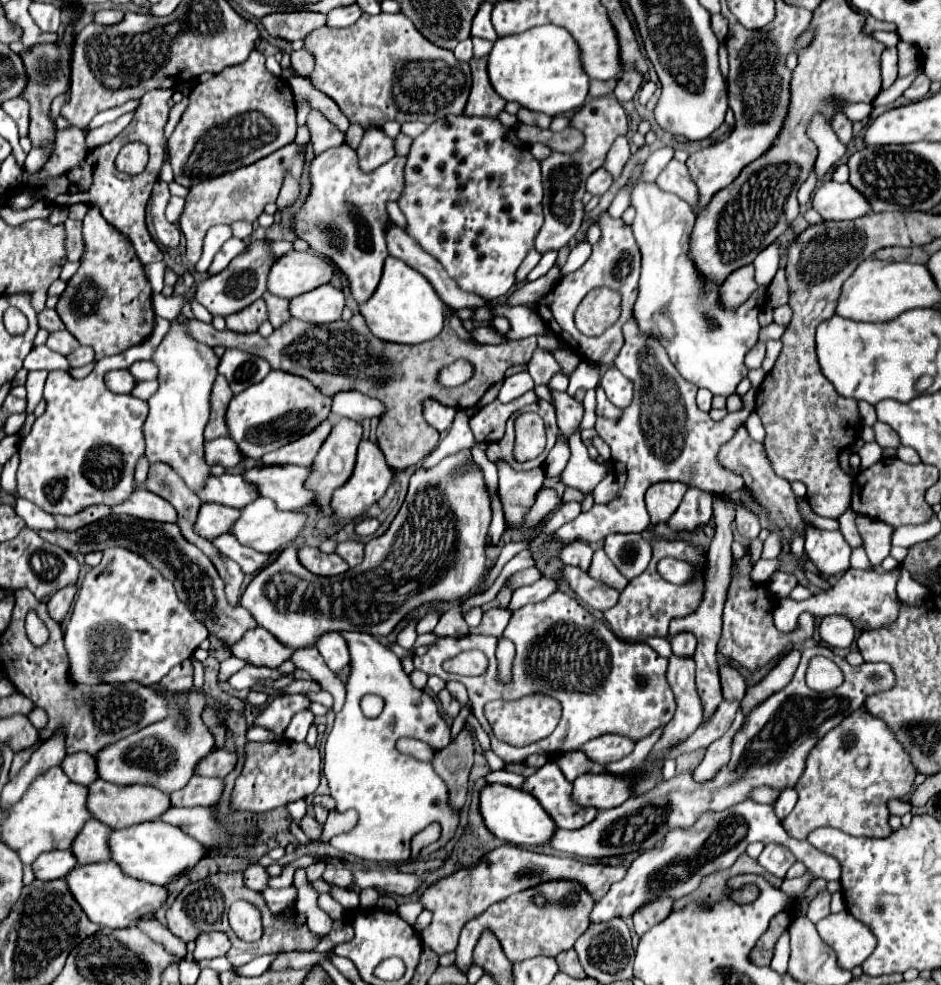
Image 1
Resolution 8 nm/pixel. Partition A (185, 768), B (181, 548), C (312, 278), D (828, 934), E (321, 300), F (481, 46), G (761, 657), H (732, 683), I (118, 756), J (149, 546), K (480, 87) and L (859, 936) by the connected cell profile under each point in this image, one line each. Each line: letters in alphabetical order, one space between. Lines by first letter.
A I
B J
C
D L
E
F
G
H
K

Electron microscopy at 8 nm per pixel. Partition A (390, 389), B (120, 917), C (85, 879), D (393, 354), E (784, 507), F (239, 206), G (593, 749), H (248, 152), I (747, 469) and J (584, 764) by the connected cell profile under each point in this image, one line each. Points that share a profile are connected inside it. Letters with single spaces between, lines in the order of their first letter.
A D
B C
E I
F
G
H
J

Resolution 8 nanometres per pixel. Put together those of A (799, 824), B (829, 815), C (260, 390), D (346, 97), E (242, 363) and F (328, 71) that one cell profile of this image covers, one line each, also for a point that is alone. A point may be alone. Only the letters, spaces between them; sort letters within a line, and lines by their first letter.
A B
C
D F
E

